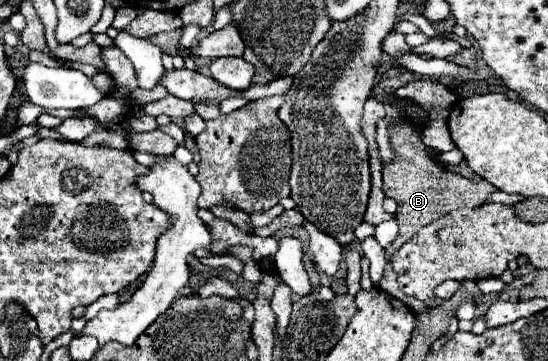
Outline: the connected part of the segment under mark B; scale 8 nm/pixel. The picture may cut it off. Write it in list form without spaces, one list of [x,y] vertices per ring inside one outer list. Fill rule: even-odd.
[[[385,103],[387,121],[391,121],[391,143],[395,149],[395,161],[383,167],[383,193],[385,197],[393,197],[397,201],[395,219],[399,223],[397,239],[385,249],[385,253],[397,251],[407,239],[411,239],[419,227],[429,225],[431,221],[445,217],[449,211],[459,209],[461,205],[481,205],[495,191],[495,187],[487,181],[469,181],[457,173],[447,171],[441,163],[431,159],[427,147],[421,141],[421,131],[415,129],[407,117],[397,111],[393,105]]]

